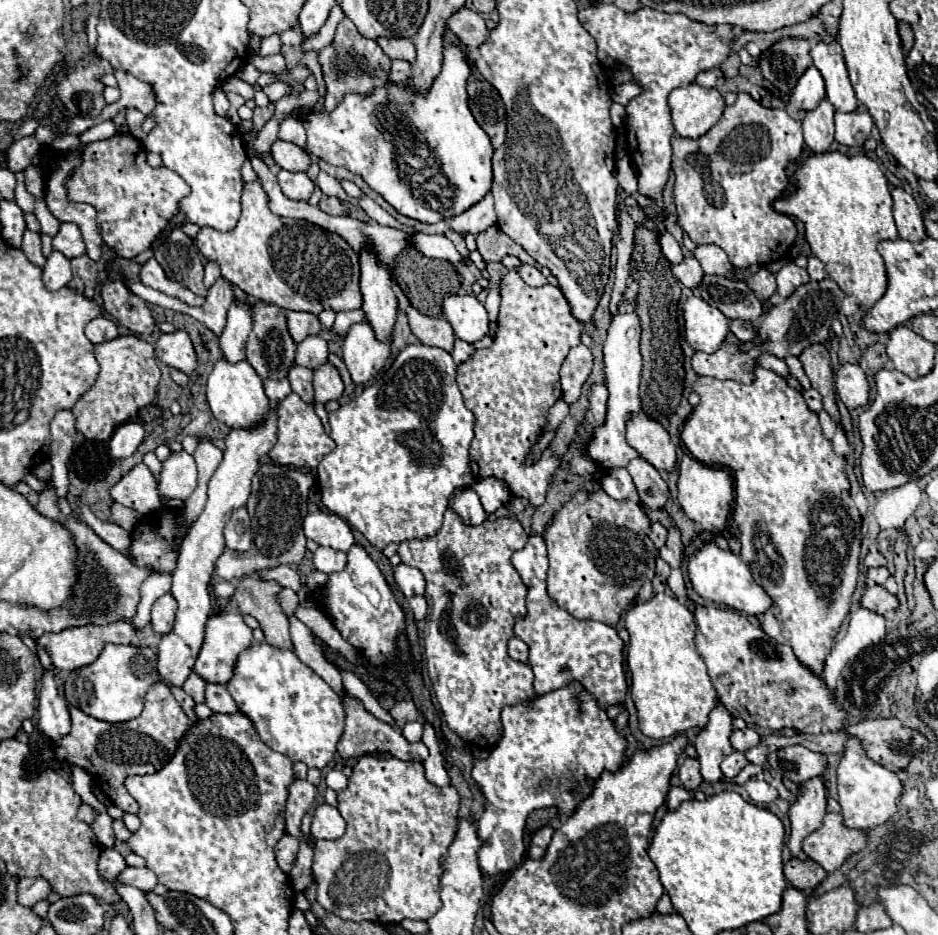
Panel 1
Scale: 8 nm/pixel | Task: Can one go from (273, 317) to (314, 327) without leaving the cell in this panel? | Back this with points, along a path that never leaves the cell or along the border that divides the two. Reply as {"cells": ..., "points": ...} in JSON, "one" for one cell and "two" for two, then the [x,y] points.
{"cells":"two","points":[[285,311],[284,316],[286,316],[288,332],[290,333],[292,340],[294,340],[294,342],[297,345]]}

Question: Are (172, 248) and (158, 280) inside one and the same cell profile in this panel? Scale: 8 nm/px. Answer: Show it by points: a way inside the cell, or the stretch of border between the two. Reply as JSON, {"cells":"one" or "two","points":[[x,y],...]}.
{"cells":"two","points":[[155,258],[172,280],[181,282],[194,294],[205,297]]}

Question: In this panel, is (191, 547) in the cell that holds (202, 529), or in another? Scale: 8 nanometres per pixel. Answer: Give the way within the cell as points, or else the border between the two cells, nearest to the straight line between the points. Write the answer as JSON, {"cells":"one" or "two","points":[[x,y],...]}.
{"cells":"one","points":[[196,538]]}

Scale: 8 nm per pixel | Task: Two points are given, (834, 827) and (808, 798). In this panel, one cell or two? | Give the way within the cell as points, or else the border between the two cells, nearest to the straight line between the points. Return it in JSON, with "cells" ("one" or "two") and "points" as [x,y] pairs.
{"cells":"two","points":[[808,859],[802,848],[804,838],[818,830],[818,828],[821,828],[824,816],[827,813]]}

